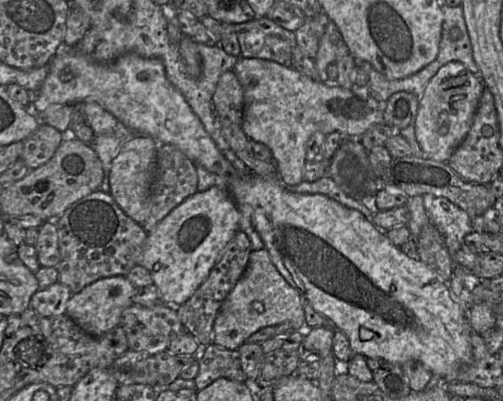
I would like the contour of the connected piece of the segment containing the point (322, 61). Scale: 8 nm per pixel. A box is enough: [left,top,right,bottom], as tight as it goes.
[314,21,350,82]

